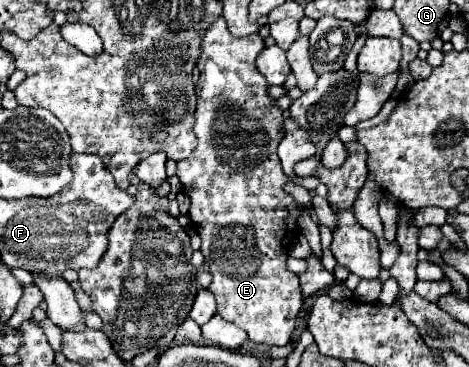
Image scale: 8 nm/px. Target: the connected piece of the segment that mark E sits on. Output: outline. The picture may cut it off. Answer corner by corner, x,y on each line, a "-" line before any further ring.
219,17
205,31
201,57
197,63
201,77
197,83
197,111
193,129
199,145
187,159
177,163
177,177
183,183
185,195
191,199
189,219
203,241
201,253
213,275
209,291
213,291
217,299
217,313
247,331
249,339
255,343
287,345
295,331
295,317
303,307
299,277
287,269
287,249
293,235
299,233
297,221
301,215
301,205
283,189
289,181
277,157
277,145
283,139
283,117
281,109
277,107
277,99
267,93
267,81
255,67
255,59
263,49
265,43
257,33
233,37
227,31
223,17

